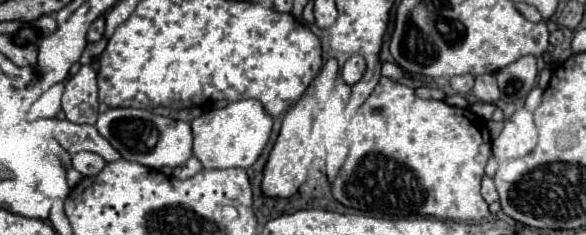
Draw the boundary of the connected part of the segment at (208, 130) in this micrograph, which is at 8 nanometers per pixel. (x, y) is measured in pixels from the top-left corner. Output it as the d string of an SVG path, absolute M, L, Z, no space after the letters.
M259 100L231 102L221 110L211 110L191 122L193 154L203 162L203 168L249 168L255 164L271 136L273 118L265 112Z

